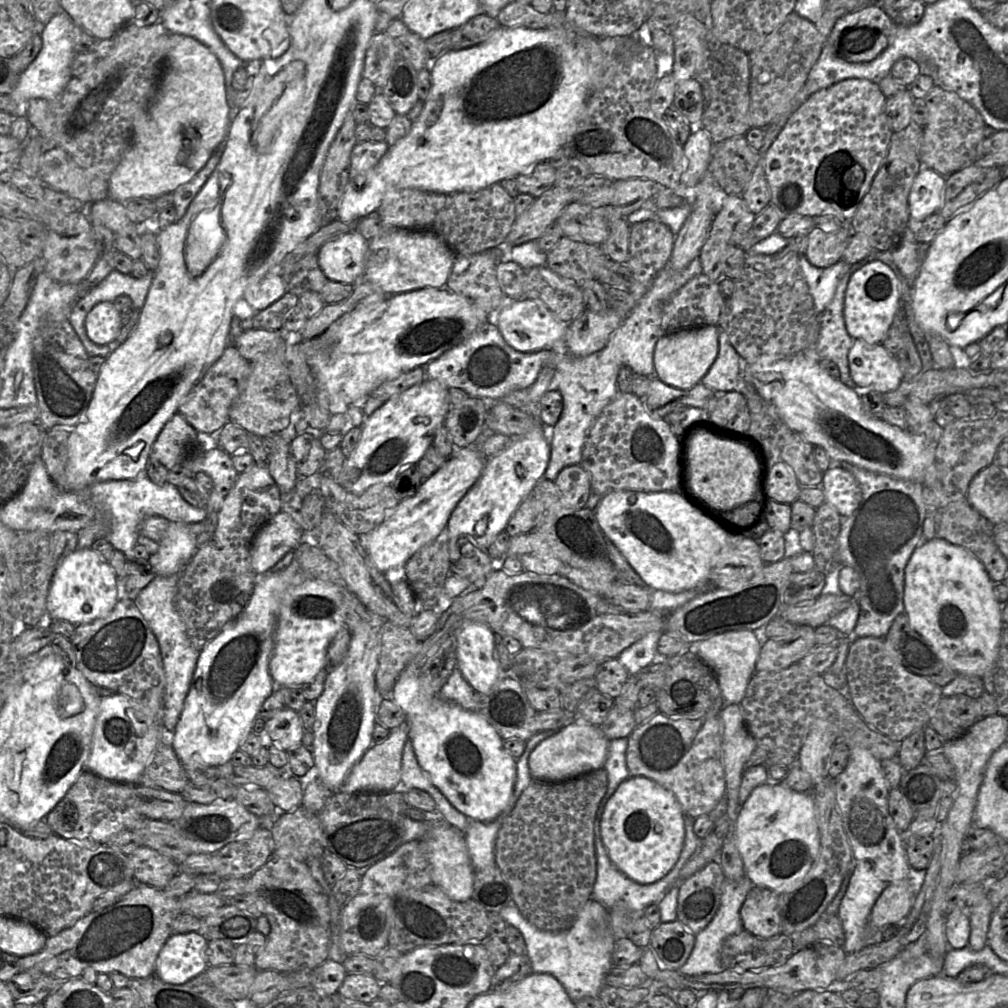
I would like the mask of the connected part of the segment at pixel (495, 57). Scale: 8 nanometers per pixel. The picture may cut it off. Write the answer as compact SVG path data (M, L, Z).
M499 27L486 41L477 46L465 49L454 50L447 48L437 58L432 60L430 65L430 90L424 101L423 110L419 118L412 123L409 134L389 147L386 154L378 165L368 173L363 186L357 187L348 183L338 209L337 220L342 222L357 222L362 217L377 211L384 195L396 189L414 188L436 193L476 192L492 184L499 183L509 177L518 177L527 174L541 162L551 158L562 146L565 145L575 129L576 123L584 109L584 106L591 94L603 86L605 68L605 53L601 50L598 39L605 37L594 37L582 30L564 28L505 28Z

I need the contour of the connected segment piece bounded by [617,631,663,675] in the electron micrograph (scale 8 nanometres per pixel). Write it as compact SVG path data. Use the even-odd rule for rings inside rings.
M661 631L648 633L617 657L617 660L627 669L630 675L637 674L653 662L660 661L657 647L662 634Z

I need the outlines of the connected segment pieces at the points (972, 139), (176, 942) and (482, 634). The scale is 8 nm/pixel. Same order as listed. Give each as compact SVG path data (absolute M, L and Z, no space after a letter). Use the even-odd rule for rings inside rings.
M934 85L923 99L927 110L927 122L923 127L918 157L923 167L935 170L947 177L972 164L978 144L984 139L985 122L970 103L956 93Z
M199 932L172 933L159 952L154 975L168 984L180 985L187 983L208 969L207 947L208 940Z
M465 622L457 634L457 667L475 692L488 693L501 678L495 633L478 622Z

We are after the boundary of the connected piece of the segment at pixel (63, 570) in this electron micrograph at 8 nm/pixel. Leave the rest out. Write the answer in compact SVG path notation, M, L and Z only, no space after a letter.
M77 548L56 567L46 600L44 620L66 620L74 625L107 616L119 597L119 578L99 553L90 548Z

